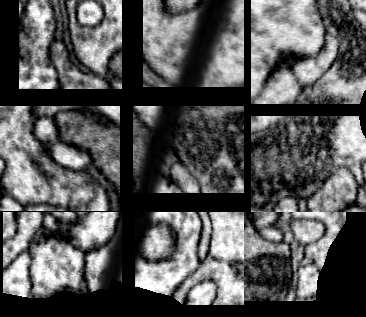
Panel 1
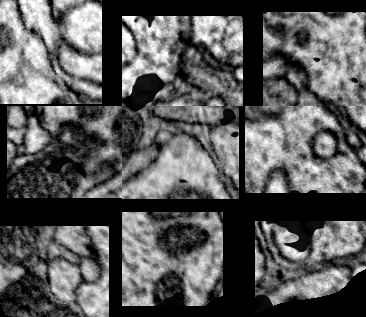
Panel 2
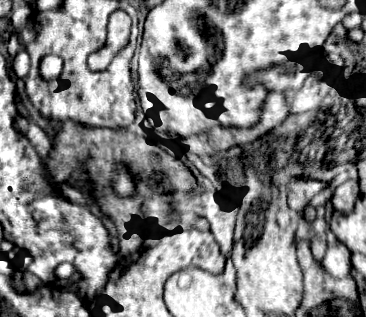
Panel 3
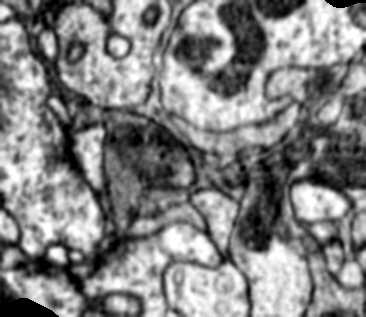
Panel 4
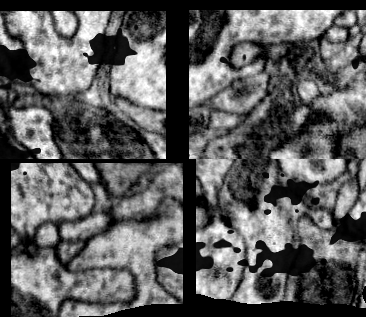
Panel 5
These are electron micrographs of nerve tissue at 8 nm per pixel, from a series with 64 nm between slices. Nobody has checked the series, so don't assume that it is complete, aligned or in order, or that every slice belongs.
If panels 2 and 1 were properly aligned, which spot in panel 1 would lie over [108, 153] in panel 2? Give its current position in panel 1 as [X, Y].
[235, 129]

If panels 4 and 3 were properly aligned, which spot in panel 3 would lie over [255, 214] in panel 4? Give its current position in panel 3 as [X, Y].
[255, 207]

